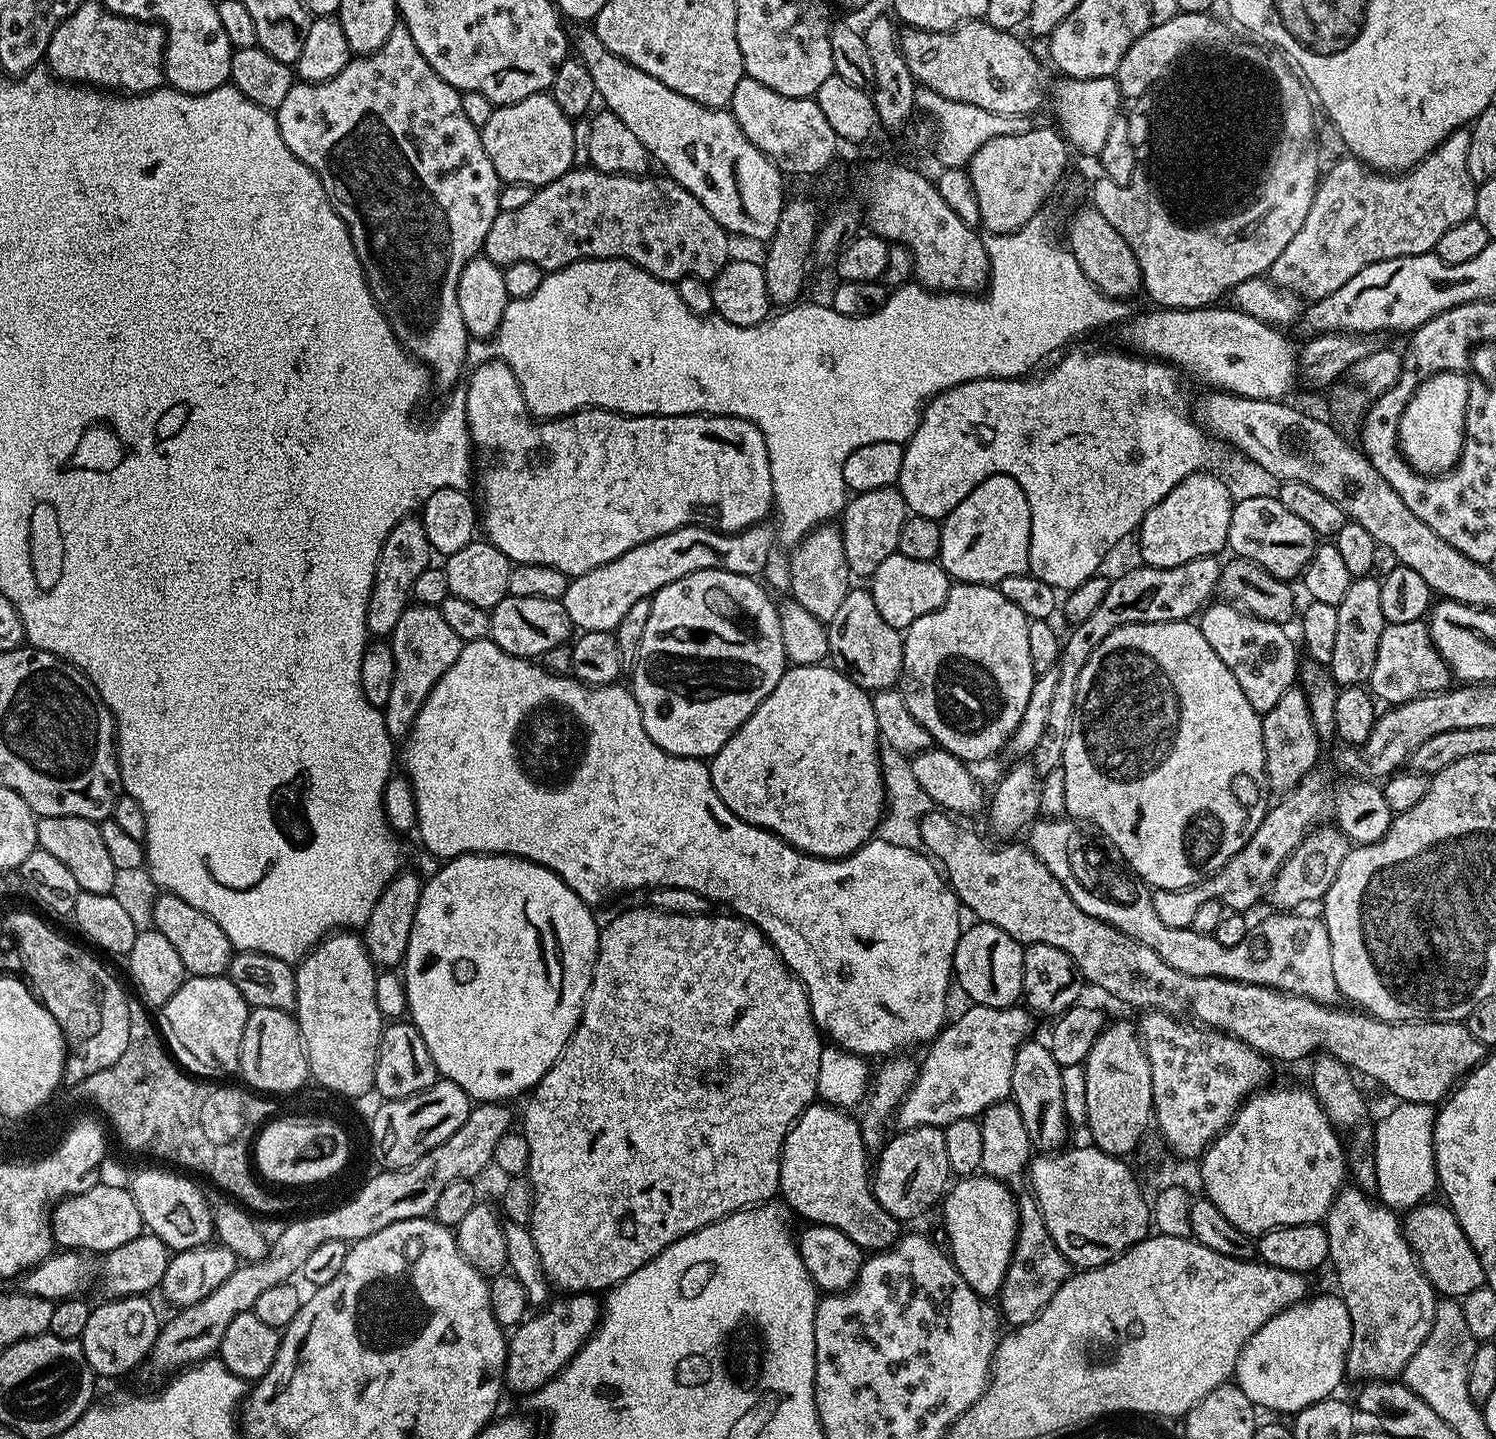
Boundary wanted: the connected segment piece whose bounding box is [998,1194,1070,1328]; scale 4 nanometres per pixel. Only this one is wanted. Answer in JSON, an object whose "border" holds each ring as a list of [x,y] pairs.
{"border":[[[1031,1195],[1019,1197],[1019,1224],[1017,1226],[1016,1247],[1006,1270],[1005,1280],[998,1293],[998,1312],[1005,1325],[1020,1328],[1028,1324],[1058,1294],[1070,1275],[1068,1259],[1056,1249],[1054,1238],[1050,1238],[1050,1230],[1046,1230],[1046,1222]]]}

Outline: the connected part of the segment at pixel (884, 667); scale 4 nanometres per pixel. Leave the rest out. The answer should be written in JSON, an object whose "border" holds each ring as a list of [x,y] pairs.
{"border":[[[853,587],[849,590],[846,598],[842,598],[842,606],[838,606],[834,618],[827,621],[826,627],[829,653],[841,660],[839,663],[842,665],[843,671],[860,688],[865,690],[891,688],[901,679],[904,671],[904,637],[901,629],[890,626],[890,622],[886,622],[886,618],[882,618],[882,614],[878,614],[878,606],[874,606],[874,598],[867,587]]]}

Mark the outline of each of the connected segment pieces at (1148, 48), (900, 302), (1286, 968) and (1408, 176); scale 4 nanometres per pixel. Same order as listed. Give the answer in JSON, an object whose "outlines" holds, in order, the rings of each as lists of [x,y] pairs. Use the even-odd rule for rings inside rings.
{"outlines":[[[[1183,12],[1162,22],[1162,26],[1154,26],[1122,54],[1122,62],[1118,62],[1118,70],[1114,77],[1116,85],[1120,87],[1120,95],[1125,101],[1131,102],[1140,98],[1140,95],[1152,87],[1161,76],[1169,71],[1170,66],[1177,63],[1178,58],[1185,55],[1184,48],[1195,49],[1199,40],[1208,40],[1216,32],[1216,24],[1213,17],[1207,12],[1193,16],[1189,12]]],[[[1036,215],[1033,220],[1026,222],[1022,227],[1016,232],[998,232],[992,235],[989,235],[986,240],[988,246],[988,278],[989,281],[986,285],[986,291],[983,295],[980,294],[965,294],[962,292],[933,292],[924,287],[923,284],[919,282],[909,282],[907,284],[899,285],[889,295],[888,299],[884,301],[884,305],[880,308],[876,308],[868,316],[843,316],[838,314],[832,309],[827,303],[824,304],[804,304],[805,302],[797,302],[787,310],[780,310],[777,314],[769,315],[768,319],[758,322],[754,326],[734,326],[734,322],[726,322],[721,316],[715,314],[709,314],[707,316],[699,316],[694,310],[690,310],[686,306],[686,302],[682,302],[682,298],[678,294],[676,289],[676,284],[669,282],[667,280],[659,280],[654,278],[654,274],[650,274],[646,270],[642,270],[638,265],[630,263],[628,260],[579,260],[574,262],[570,266],[565,268],[559,268],[557,272],[550,272],[545,275],[544,280],[540,283],[538,288],[534,290],[534,294],[530,294],[526,298],[518,298],[517,300],[509,299],[506,310],[504,311],[504,317],[502,322],[498,326],[494,337],[494,343],[496,343],[496,352],[495,355],[508,363],[510,370],[514,370],[514,374],[518,378],[520,383],[520,388],[524,391],[524,401],[528,407],[528,411],[532,413],[533,417],[536,418],[555,418],[557,416],[571,416],[574,412],[579,412],[582,408],[607,408],[609,412],[622,412],[626,416],[694,416],[697,414],[707,414],[709,416],[737,416],[743,420],[749,420],[754,426],[758,426],[758,430],[762,434],[762,438],[766,442],[766,450],[768,451],[768,457],[770,458],[770,474],[772,475],[772,497],[771,499],[776,502],[776,524],[774,523],[774,532],[778,537],[779,543],[780,540],[787,546],[795,546],[799,544],[800,539],[806,535],[806,533],[811,532],[813,528],[816,528],[820,524],[827,524],[833,518],[839,517],[844,511],[844,506],[846,503],[846,487],[843,480],[843,463],[846,462],[846,458],[850,457],[850,454],[854,450],[858,450],[860,446],[866,446],[867,443],[874,442],[896,442],[900,445],[907,445],[909,441],[915,437],[916,428],[920,425],[920,413],[924,411],[925,404],[932,399],[933,396],[939,394],[939,392],[945,392],[950,390],[954,386],[959,384],[964,384],[968,380],[1011,380],[1013,378],[1023,377],[1025,374],[1031,373],[1028,372],[1032,367],[1035,366],[1039,360],[1044,360],[1047,358],[1051,352],[1059,353],[1061,349],[1065,346],[1071,345],[1072,339],[1075,336],[1080,336],[1083,332],[1092,332],[1095,328],[1100,328],[1103,324],[1116,324],[1119,325],[1121,322],[1127,321],[1130,316],[1130,311],[1128,312],[1129,301],[1124,298],[1113,298],[1102,290],[1098,290],[1098,286],[1094,286],[1094,282],[1090,282],[1090,278],[1086,278],[1086,274],[1082,274],[1082,266],[1078,266],[1078,262],[1074,258],[1074,254],[1069,250],[1063,243],[1055,244],[1052,241],[1052,236],[1048,233],[1048,224],[1043,220],[1043,215]]],[[[1040,818],[1035,821],[1027,829],[1026,839],[1027,847],[1031,848],[1032,852],[1046,866],[1054,878],[1058,878],[1058,882],[1062,882],[1062,886],[1070,894],[1070,898],[1074,898],[1074,902],[1078,906],[1078,910],[1086,910],[1086,914],[1090,914],[1094,918],[1098,918],[1102,922],[1106,922],[1110,926],[1117,928],[1122,934],[1126,934],[1131,940],[1136,940],[1142,946],[1150,946],[1150,950],[1154,950],[1154,954],[1158,954],[1158,958],[1162,958],[1162,962],[1166,962],[1166,966],[1174,966],[1174,970],[1182,970],[1182,974],[1194,974],[1195,976],[1217,976],[1223,980],[1233,980],[1234,982],[1242,982],[1243,984],[1257,984],[1258,986],[1266,986],[1274,989],[1275,992],[1283,992],[1290,996],[1305,996],[1316,1001],[1317,1004],[1335,1005],[1341,999],[1340,991],[1338,990],[1338,982],[1334,982],[1334,958],[1330,954],[1330,934],[1326,930],[1323,919],[1319,915],[1316,916],[1296,916],[1300,914],[1272,914],[1276,916],[1268,916],[1261,924],[1253,923],[1246,938],[1242,938],[1242,942],[1238,942],[1238,946],[1222,946],[1222,942],[1216,940],[1215,935],[1207,932],[1195,932],[1191,928],[1179,928],[1178,926],[1166,926],[1166,922],[1162,922],[1162,918],[1158,918],[1158,910],[1156,903],[1152,900],[1153,889],[1145,885],[1144,881],[1128,867],[1127,863],[1119,862],[1115,864],[1112,858],[1105,858],[1108,854],[1108,838],[1100,834],[1097,835],[1097,840],[1092,836],[1087,836],[1084,832],[1076,832],[1078,827],[1077,821],[1072,818]]],[[[1462,127],[1443,140],[1422,163],[1399,174],[1378,172],[1355,156],[1345,155],[1345,160],[1323,173],[1310,214],[1306,214],[1306,222],[1302,222],[1302,230],[1294,234],[1290,246],[1278,254],[1270,270],[1272,283],[1295,292],[1305,301],[1315,302],[1346,286],[1358,270],[1366,270],[1366,266],[1374,262],[1432,252],[1438,238],[1442,238],[1450,226],[1458,226],[1458,222],[1466,222],[1476,215],[1478,185],[1470,178],[1470,170],[1466,170],[1466,150],[1470,150],[1470,131]]]]}

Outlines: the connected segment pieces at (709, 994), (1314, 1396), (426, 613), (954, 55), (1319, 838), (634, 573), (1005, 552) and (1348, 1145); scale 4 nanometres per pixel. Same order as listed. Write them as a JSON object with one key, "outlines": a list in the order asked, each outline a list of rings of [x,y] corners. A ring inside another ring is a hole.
{"outlines":[[[[651,906],[643,907],[632,908],[629,912],[614,917],[608,925],[606,923],[603,925],[600,934],[600,949],[596,951],[596,965],[592,971],[592,985],[587,998],[584,1000],[584,1013],[580,1015],[580,1025],[574,1030],[572,1037],[568,1039],[568,1045],[564,1047],[562,1054],[554,1062],[554,1066],[540,1079],[539,1084],[532,1089],[527,1097],[527,1100],[529,1099],[528,1109],[524,1112],[522,1133],[529,1146],[526,1177],[532,1186],[532,1214],[530,1219],[532,1238],[534,1246],[538,1248],[538,1258],[542,1262],[545,1280],[553,1289],[561,1288],[559,1291],[564,1294],[600,1294],[600,1291],[603,1293],[605,1290],[611,1290],[617,1284],[622,1283],[630,1274],[634,1274],[634,1270],[641,1268],[646,1261],[653,1260],[663,1248],[678,1242],[683,1236],[688,1236],[691,1232],[697,1232],[699,1228],[704,1228],[707,1224],[713,1224],[715,1220],[720,1220],[723,1216],[728,1216],[732,1212],[738,1212],[741,1208],[759,1206],[771,1201],[777,1195],[780,1186],[780,1151],[783,1148],[784,1139],[791,1126],[799,1119],[801,1112],[817,1099],[816,1083],[818,1082],[818,1062],[822,1051],[822,1043],[820,1044],[822,1033],[812,1017],[810,1002],[804,985],[785,966],[771,942],[760,933],[760,929],[735,914],[724,914],[728,916],[712,916],[713,914],[683,916],[673,912],[662,912]]],[[[1309,1295],[1270,1318],[1246,1342],[1236,1363],[1234,1383],[1261,1409],[1289,1414],[1301,1412],[1314,1402],[1329,1399],[1340,1379],[1345,1379],[1351,1341],[1350,1310],[1339,1295]]],[[[413,603],[404,611],[402,618],[398,618],[398,626],[394,626],[390,643],[394,654],[394,687],[390,690],[390,702],[382,711],[389,734],[393,738],[404,738],[412,731],[418,710],[426,702],[430,690],[434,690],[438,678],[442,678],[442,674],[458,662],[462,642],[458,634],[450,630],[439,608]]],[[[981,18],[978,20],[965,20],[964,23],[956,28],[951,28],[948,32],[927,32],[921,28],[905,27],[899,33],[900,49],[906,58],[906,66],[910,66],[910,74],[915,78],[917,85],[924,85],[934,90],[936,94],[940,94],[944,98],[952,99],[954,102],[969,103],[973,106],[980,106],[983,110],[988,110],[993,114],[1014,115],[1014,116],[1029,116],[1040,108],[1040,103],[1045,103],[1046,100],[1046,84],[1044,88],[1044,68],[1040,65],[1040,60],[1016,37],[1011,31],[1003,32],[994,26],[990,26],[988,21]]],[[[1317,826],[1305,835],[1304,840],[1290,854],[1290,858],[1278,870],[1272,879],[1272,887],[1266,893],[1267,903],[1272,903],[1276,910],[1296,910],[1299,904],[1308,904],[1311,900],[1323,901],[1326,890],[1330,890],[1330,882],[1338,874],[1338,866],[1342,866],[1342,858],[1346,858],[1350,841],[1335,826]]],[[[691,524],[689,528],[662,534],[662,538],[642,542],[642,546],[626,550],[626,554],[614,558],[614,562],[606,562],[586,574],[571,577],[562,603],[573,629],[612,632],[634,602],[647,600],[655,596],[662,586],[670,586],[670,582],[678,582],[678,578],[686,578],[686,574],[694,574],[698,570],[717,568],[759,577],[759,572],[772,556],[772,540],[774,544],[773,529],[769,525],[767,528],[766,524],[752,524],[740,532],[718,532],[714,528]]],[[[986,478],[944,517],[940,526],[938,563],[953,581],[999,585],[999,580],[1007,576],[1015,578],[1028,572],[1033,527],[1032,511],[1016,481]]],[[[1328,1053],[1313,1057],[1310,1070],[1310,1090],[1315,1094],[1333,1128],[1342,1137],[1345,1146],[1346,1164],[1355,1185],[1372,1194],[1377,1188],[1375,1166],[1374,1126],[1368,1114],[1368,1106],[1356,1086],[1355,1075],[1340,1060]]]]}

